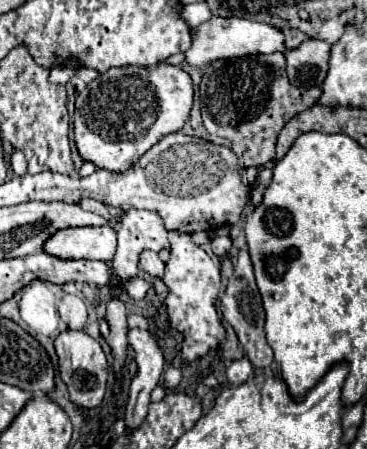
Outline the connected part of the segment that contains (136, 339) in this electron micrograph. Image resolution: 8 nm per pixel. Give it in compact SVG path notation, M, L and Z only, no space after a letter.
M146 329L142 333L128 333L128 341L136 351L138 375L130 383L130 399L126 405L126 427L138 427L150 405L150 391L160 383L164 375L164 351L160 349L160 339L154 331Z

